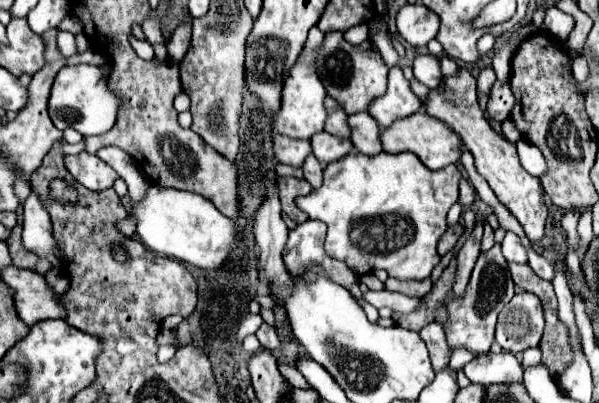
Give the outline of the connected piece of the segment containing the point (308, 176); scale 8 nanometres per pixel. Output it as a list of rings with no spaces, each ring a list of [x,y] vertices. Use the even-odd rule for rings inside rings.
[[[313,154],[307,156],[307,160],[303,164],[303,174],[305,174],[305,180],[313,188],[319,188],[321,186],[321,182],[323,182],[323,166],[319,164],[319,160],[315,160]]]

